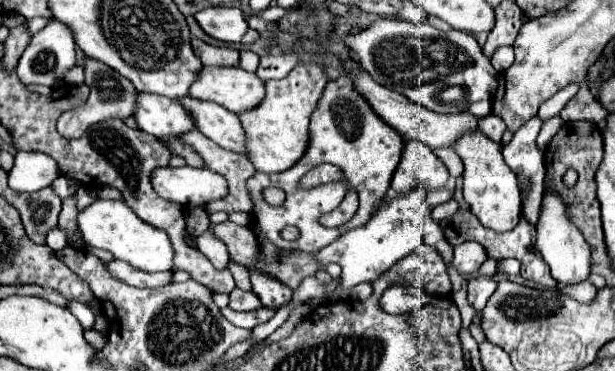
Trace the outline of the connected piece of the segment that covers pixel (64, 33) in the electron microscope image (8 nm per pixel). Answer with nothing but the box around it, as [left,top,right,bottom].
[16,18,76,86]

